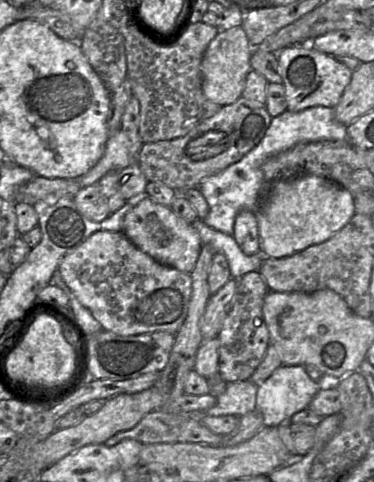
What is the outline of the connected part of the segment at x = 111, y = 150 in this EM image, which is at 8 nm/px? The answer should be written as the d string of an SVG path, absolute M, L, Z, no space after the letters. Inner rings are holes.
M121 129L113 132L107 141L105 152L98 163L91 168L86 174L78 178L65 178L65 179L76 179L80 188L84 188L93 184L96 184L106 173L111 170L122 170L132 164L136 159L132 157L129 151L129 140L125 132Z

